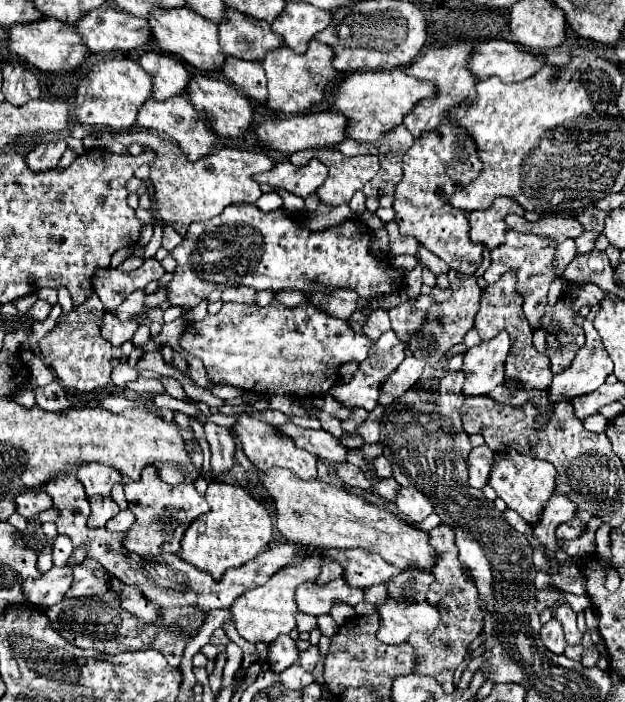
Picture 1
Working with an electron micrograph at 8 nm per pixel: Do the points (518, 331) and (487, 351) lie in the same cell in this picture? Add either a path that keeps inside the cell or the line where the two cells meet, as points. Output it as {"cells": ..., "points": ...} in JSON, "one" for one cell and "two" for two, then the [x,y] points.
{"cells":"two","points":[[483,340],[492,339],[502,330],[507,331],[509,334],[511,348],[504,368],[505,381]]}

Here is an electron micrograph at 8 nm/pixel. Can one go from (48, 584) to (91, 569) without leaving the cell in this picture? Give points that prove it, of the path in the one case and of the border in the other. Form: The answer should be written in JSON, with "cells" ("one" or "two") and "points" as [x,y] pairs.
{"cells":"two","points":[[66,596],[67,591],[69,591],[73,584],[73,567],[79,566],[81,563],[84,563],[85,559],[88,556]]}

